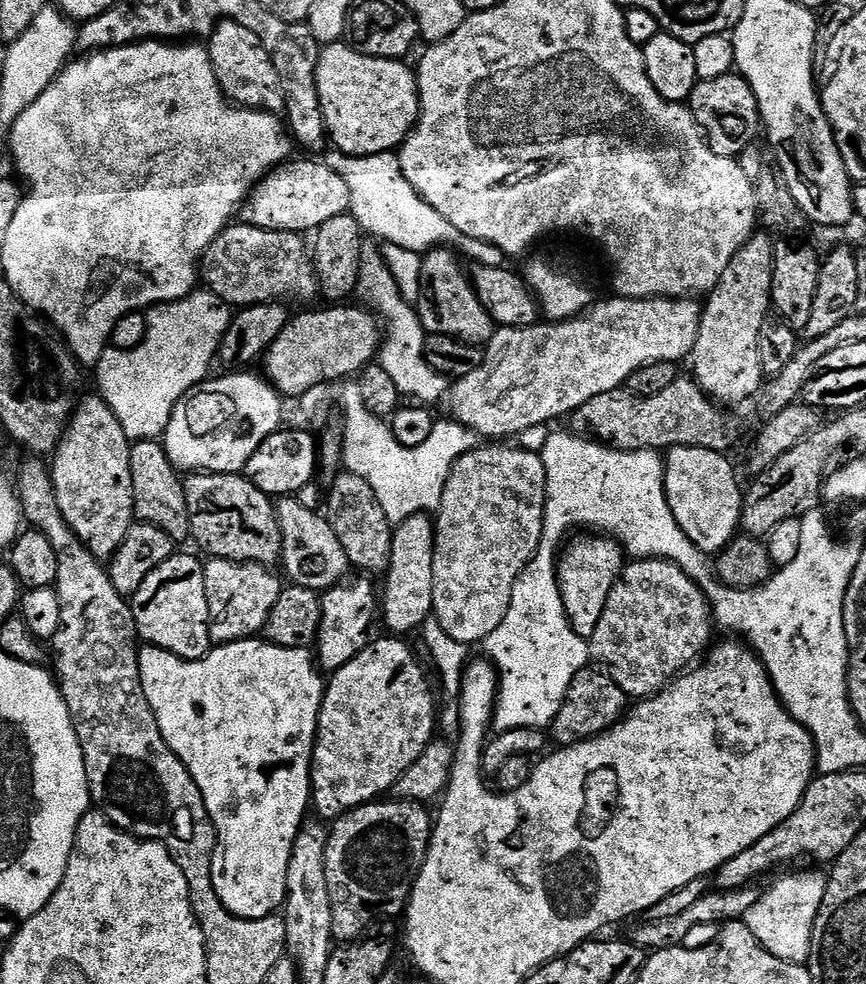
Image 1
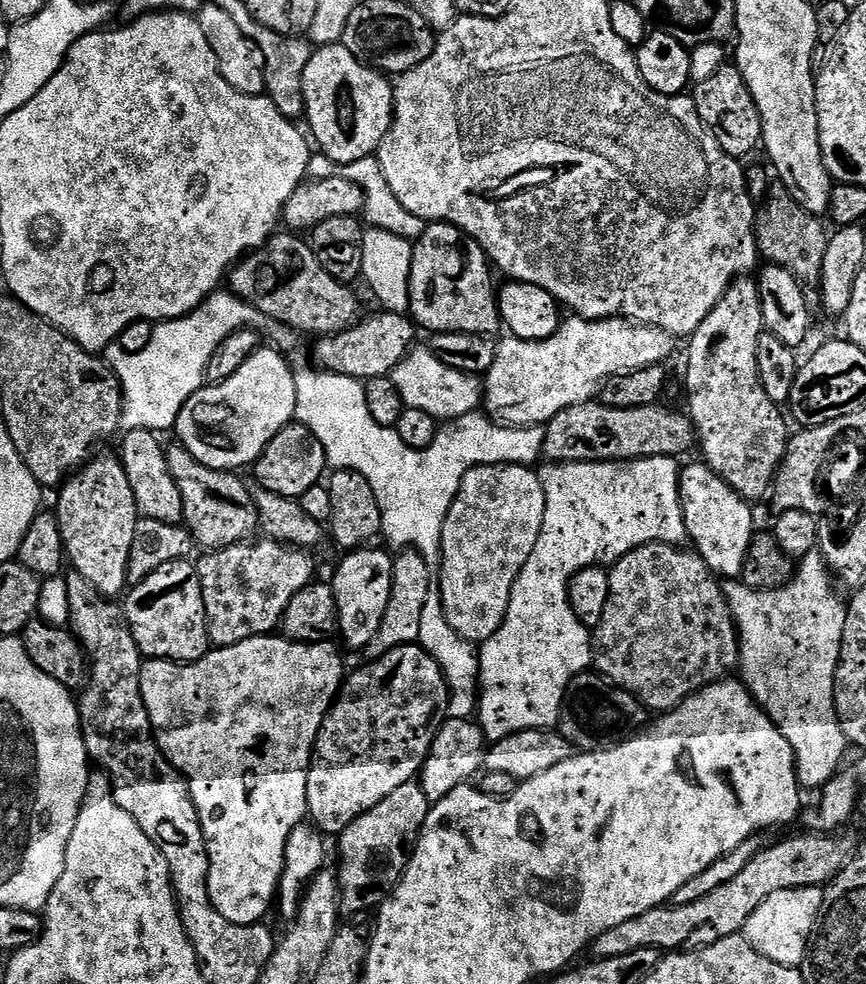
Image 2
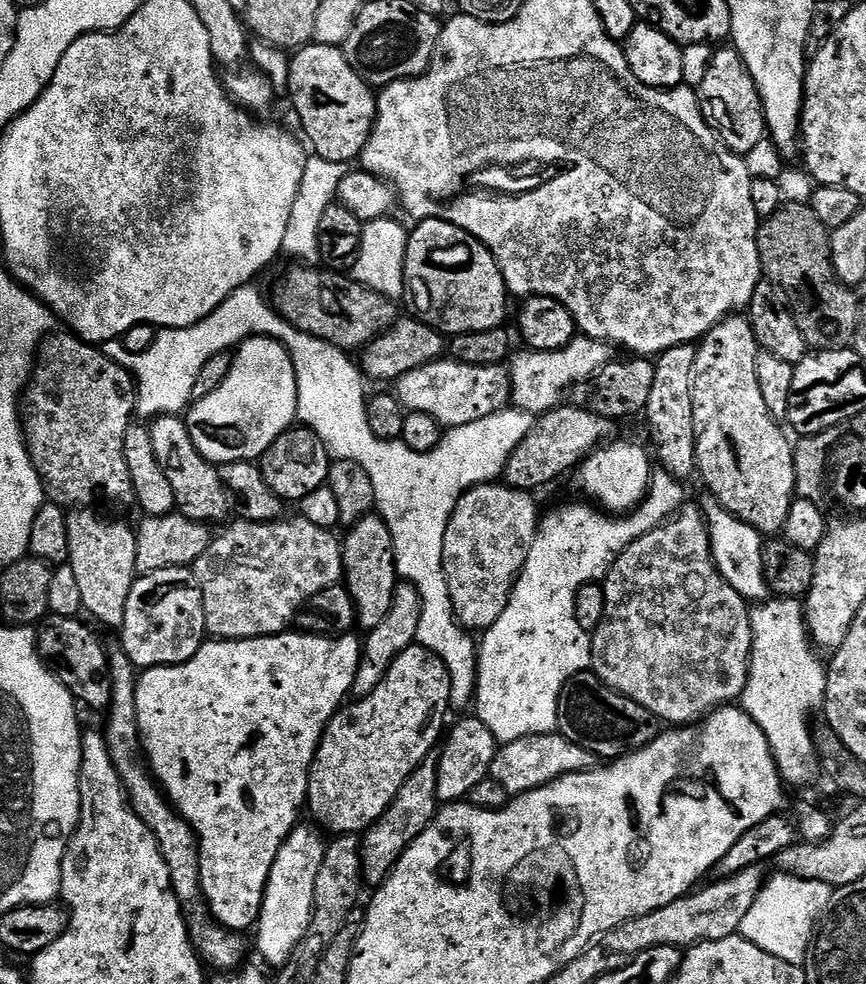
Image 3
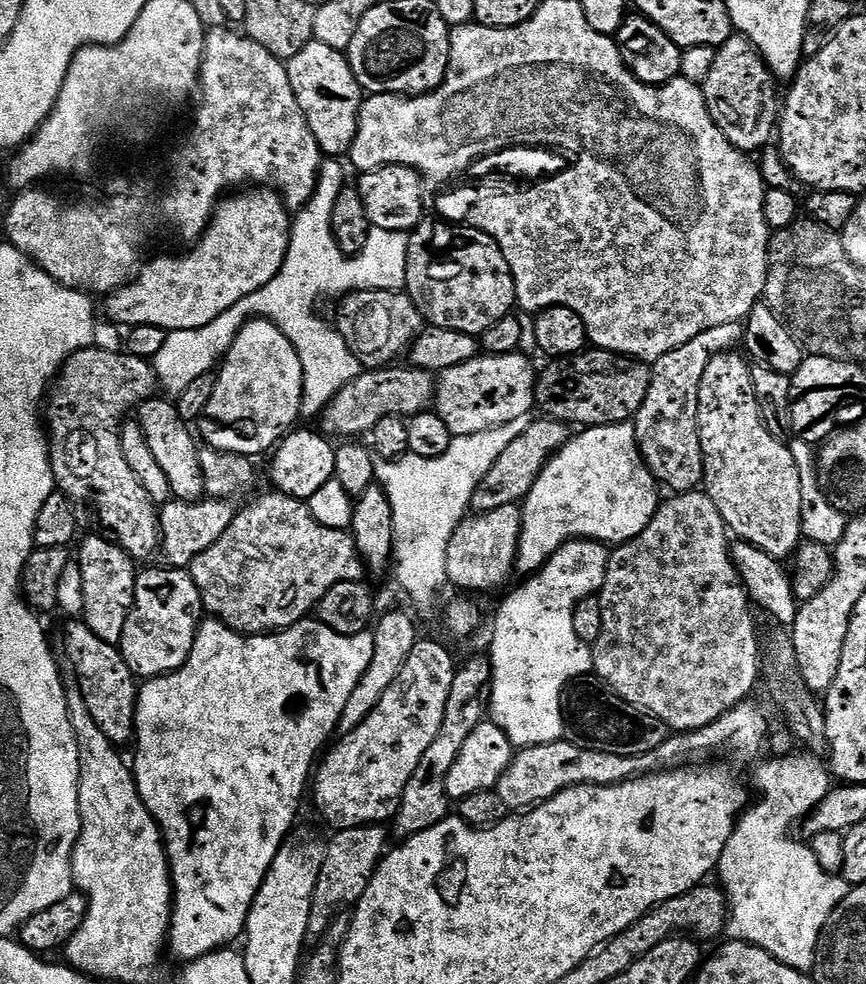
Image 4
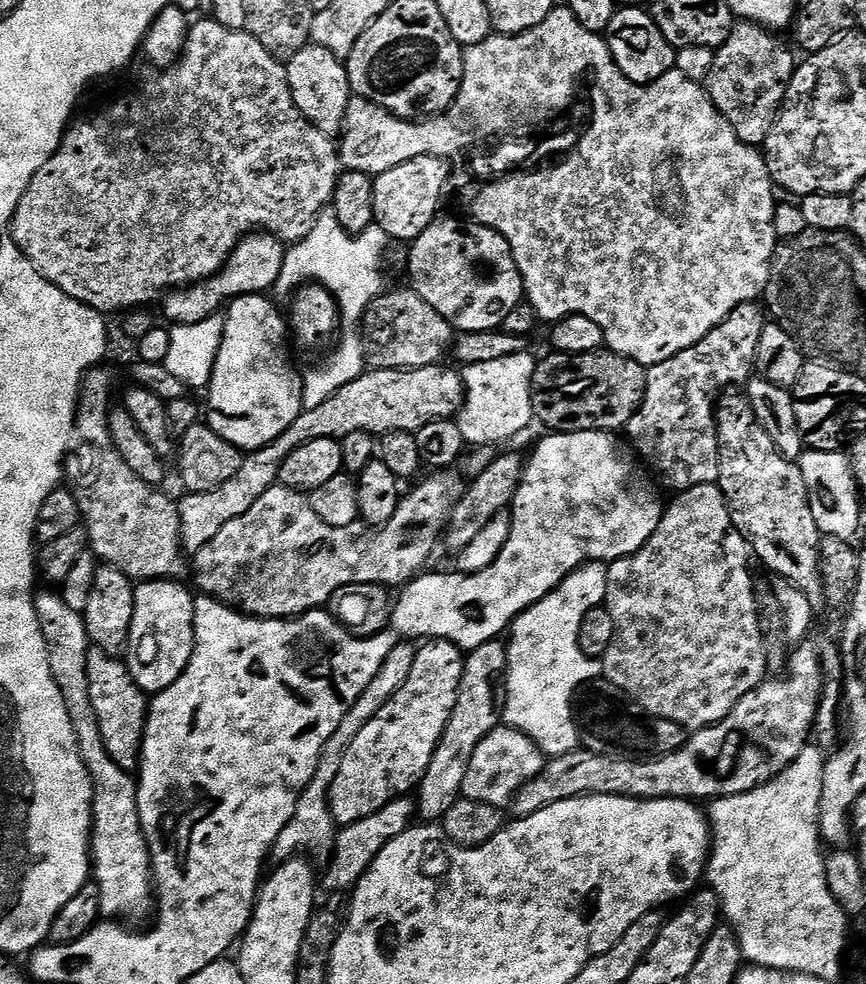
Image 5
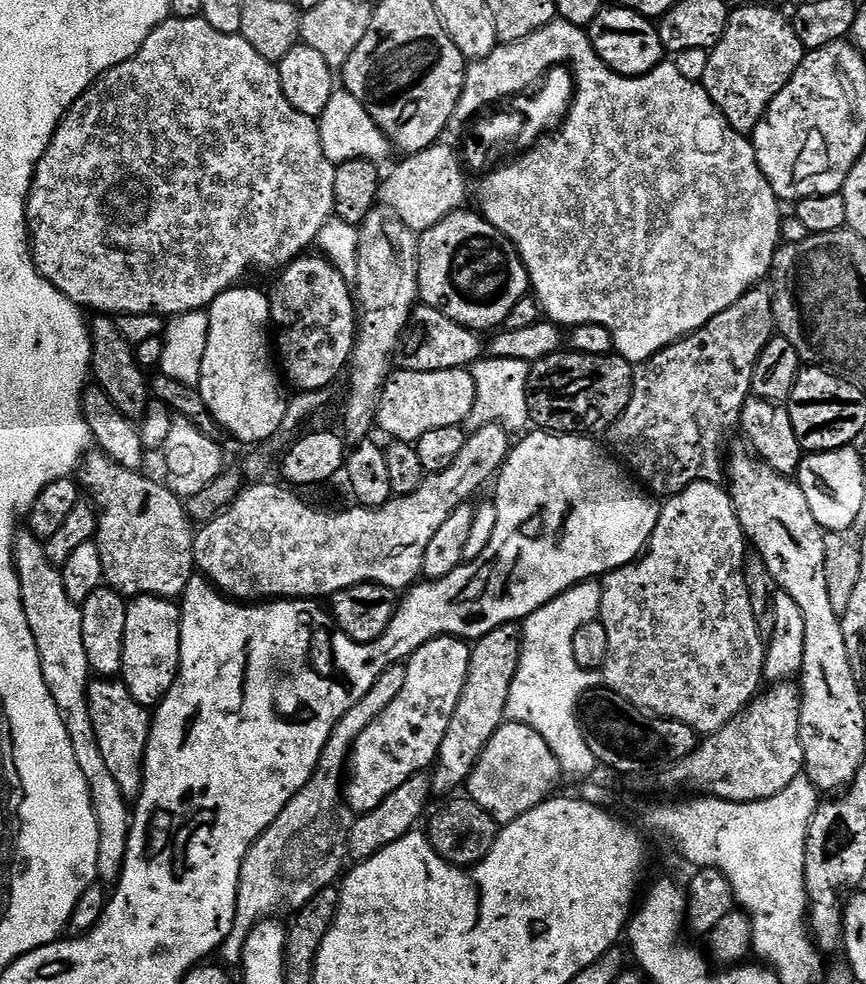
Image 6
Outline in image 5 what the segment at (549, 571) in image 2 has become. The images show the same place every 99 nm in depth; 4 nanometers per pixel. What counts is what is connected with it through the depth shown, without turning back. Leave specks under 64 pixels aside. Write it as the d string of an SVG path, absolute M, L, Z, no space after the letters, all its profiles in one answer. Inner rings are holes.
M593 562L575 568L546 598L521 612L510 625L512 637L507 637L508 670L502 681L502 720L509 728L517 728L526 734L544 751L545 757L561 756L567 752L577 751L581 747L580 736L576 732L574 719L574 697L581 684L597 679L602 672L599 659L582 654L578 646L578 634L582 618L590 610L601 607L606 598L606 578L608 564Z

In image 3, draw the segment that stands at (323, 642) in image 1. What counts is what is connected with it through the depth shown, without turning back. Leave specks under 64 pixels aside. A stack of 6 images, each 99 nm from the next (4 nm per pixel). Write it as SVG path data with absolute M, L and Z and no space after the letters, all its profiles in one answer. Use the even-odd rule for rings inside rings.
M379 514L362 518L357 524L347 529L348 537L342 540L344 557L344 578L348 593L356 607L356 623L365 633L372 632L390 614L394 602L398 577L396 575L396 555L394 538L390 538L390 526Z

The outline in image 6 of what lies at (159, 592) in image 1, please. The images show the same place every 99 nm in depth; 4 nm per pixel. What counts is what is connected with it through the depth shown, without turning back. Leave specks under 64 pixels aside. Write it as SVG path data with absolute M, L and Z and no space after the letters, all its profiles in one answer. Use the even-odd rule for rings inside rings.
M137 596L126 614L126 638L122 650L122 682L145 706L159 705L180 675L180 604L160 596Z

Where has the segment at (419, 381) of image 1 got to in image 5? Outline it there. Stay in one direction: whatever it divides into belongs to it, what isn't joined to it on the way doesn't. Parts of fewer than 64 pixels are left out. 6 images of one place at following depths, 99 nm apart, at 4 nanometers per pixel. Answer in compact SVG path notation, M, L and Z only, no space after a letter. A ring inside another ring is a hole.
M525 350L510 354L510 358L498 358L494 362L478 362L463 369L464 405L454 419L462 430L465 445L486 448L504 444L532 424L531 378L535 372L537 357Z

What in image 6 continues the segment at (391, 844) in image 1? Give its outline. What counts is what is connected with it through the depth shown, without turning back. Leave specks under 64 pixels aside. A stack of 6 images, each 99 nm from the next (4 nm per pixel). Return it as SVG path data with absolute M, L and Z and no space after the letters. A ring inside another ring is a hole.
M503 624L471 645L466 686L462 686L462 698L458 698L458 706L450 720L450 730L446 730L446 738L430 776L432 790L437 797L451 797L455 788L463 789L467 785L468 776L478 762L486 742L490 742L492 735L505 723L504 711L510 698L514 674L518 670L521 643L521 629L516 624Z

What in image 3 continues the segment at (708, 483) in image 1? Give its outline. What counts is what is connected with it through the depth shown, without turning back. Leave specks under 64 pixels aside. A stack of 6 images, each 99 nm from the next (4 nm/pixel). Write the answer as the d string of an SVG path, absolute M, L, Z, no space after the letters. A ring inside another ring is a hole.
M711 494L704 495L700 501L700 509L708 524L712 557L719 568L719 572L730 586L742 594L749 602L763 602L771 597L772 591L765 579L763 535L756 528L738 520L732 512L726 511L720 501Z

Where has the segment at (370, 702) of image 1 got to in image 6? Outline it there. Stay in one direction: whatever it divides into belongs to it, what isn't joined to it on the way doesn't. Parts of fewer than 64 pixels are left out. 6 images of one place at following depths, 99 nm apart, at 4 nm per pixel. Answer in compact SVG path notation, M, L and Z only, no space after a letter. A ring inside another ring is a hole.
M439 636L408 657L402 694L362 730L352 747L346 803L353 813L374 810L410 777L435 765L458 698L462 698L462 686L466 686L471 653L469 641L458 636Z

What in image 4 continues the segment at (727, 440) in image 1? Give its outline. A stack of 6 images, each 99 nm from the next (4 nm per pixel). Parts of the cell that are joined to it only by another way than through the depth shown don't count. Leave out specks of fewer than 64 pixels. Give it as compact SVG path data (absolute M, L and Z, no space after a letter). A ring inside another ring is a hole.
M541 419L529 422L526 430L522 430L522 434L518 434L518 438L514 438L514 442L510 442L510 447L499 456L498 462L490 466L490 474L486 474L478 490L474 490L471 506L473 513L498 510L498 506L519 505L528 497L530 490L534 490L534 482L538 482L544 467L556 453L566 447L570 439L569 425L560 420Z

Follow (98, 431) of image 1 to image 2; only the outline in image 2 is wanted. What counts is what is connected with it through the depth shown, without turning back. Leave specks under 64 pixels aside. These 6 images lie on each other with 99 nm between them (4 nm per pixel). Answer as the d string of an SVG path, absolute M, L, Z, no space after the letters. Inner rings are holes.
M101 454L93 455L92 459L80 469L79 472L75 473L71 478L64 481L62 487L59 489L58 495L60 497L56 500L56 505L54 505L54 511L56 517L60 519L60 529L62 530L62 536L64 538L64 551L66 553L67 559L72 564L77 575L80 575L92 586L94 586L98 591L104 596L109 598L119 597L119 592L123 593L125 589L129 587L128 583L128 563L130 562L130 548L134 546L134 530L138 526L138 522L142 518L138 506L134 502L134 490L130 490L130 478L126 478L126 470L124 469L124 463L121 462L119 455L112 454L112 456L100 456Z

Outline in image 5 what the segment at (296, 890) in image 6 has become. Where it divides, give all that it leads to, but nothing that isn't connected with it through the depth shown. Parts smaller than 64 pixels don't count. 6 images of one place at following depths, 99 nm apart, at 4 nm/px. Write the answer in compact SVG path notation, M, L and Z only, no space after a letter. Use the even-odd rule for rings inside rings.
M396 643L386 660L382 662L378 674L374 674L370 686L366 686L366 690L354 702L354 706L348 711L346 718L342 718L338 730L334 730L332 737L326 742L314 778L310 778L308 785L300 792L290 822L286 822L286 826L272 845L271 855L277 856L277 861L289 860L292 857L299 857L301 854L307 854L312 858L317 856L321 862L327 861L331 857L332 847L336 845L338 825L332 819L332 811L328 809L328 791L338 774L340 758L348 749L348 743L358 734L358 730L362 730L362 726L366 722L370 722L370 718L374 718L374 714L378 714L378 710L382 710L382 706L386 706L390 697L406 682L406 678L410 674L410 666L414 666L415 657L416 648L411 643Z

